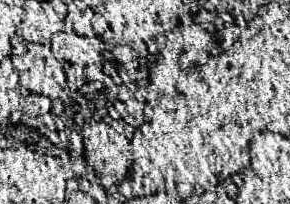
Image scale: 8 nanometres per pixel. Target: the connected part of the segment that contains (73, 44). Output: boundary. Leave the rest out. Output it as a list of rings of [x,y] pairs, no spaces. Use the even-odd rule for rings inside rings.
[[[59,32],[49,40],[51,52],[61,60],[77,66],[91,66],[99,62],[97,38],[75,36],[73,32]]]

